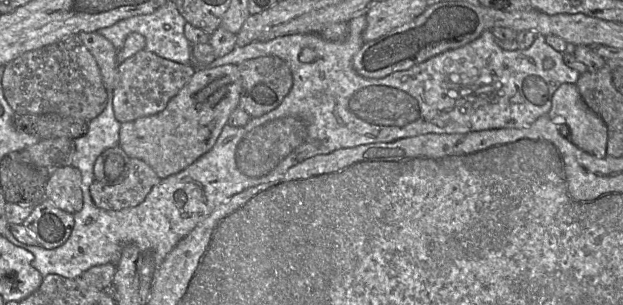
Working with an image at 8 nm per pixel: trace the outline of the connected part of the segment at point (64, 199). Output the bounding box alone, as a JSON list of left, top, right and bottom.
[46,166,83,214]

